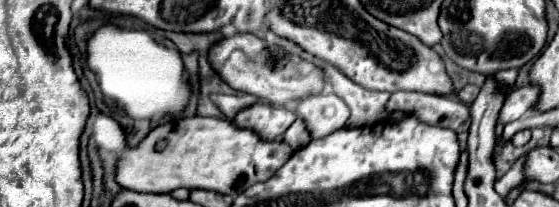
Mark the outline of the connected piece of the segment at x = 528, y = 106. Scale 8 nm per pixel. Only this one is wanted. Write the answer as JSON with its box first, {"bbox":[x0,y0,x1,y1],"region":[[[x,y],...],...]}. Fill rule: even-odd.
{"bbox":[498,84,540,124],"region":[[[524,84],[522,88],[516,88],[512,90],[506,100],[504,100],[504,106],[500,110],[500,116],[498,120],[502,124],[506,122],[512,122],[512,120],[518,120],[520,116],[528,114],[536,102],[538,102],[538,96],[540,96],[540,88],[534,86],[534,84]]]}

